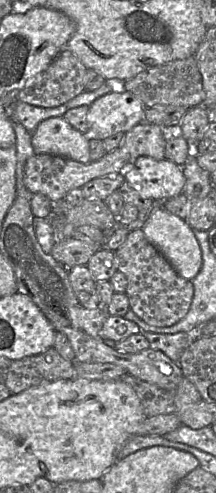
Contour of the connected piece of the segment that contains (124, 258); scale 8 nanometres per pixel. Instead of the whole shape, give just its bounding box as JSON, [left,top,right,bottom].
[115,229,194,327]

